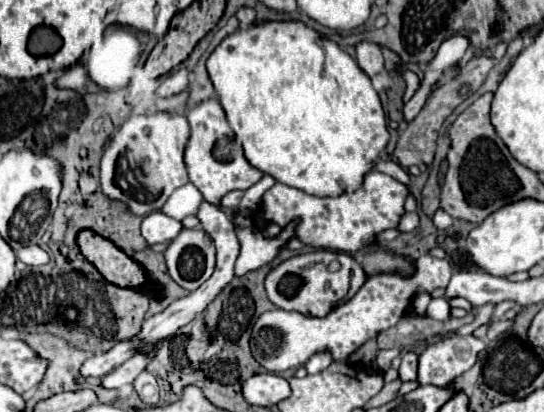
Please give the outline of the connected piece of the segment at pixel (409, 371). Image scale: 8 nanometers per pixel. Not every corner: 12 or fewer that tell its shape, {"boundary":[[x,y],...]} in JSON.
{"boundary":[[403,355],[399,377],[403,381],[417,379],[417,355]]}

